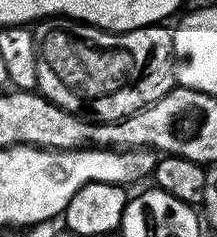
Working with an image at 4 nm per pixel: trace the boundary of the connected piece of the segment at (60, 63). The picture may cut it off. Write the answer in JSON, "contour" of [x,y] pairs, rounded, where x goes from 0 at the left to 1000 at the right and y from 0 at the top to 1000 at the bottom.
{"contour":[[[226,68],[143,114],[166,177],[180,257],[207,262],[350,397],[392,422],[507,405],[594,346],[673,321],[673,287],[710,274],[682,245],[682,211],[760,207],[765,177],[737,160],[682,160],[687,114],[641,110],[613,127],[521,135],[461,127],[396,93],[359,93],[290,68]]]}

